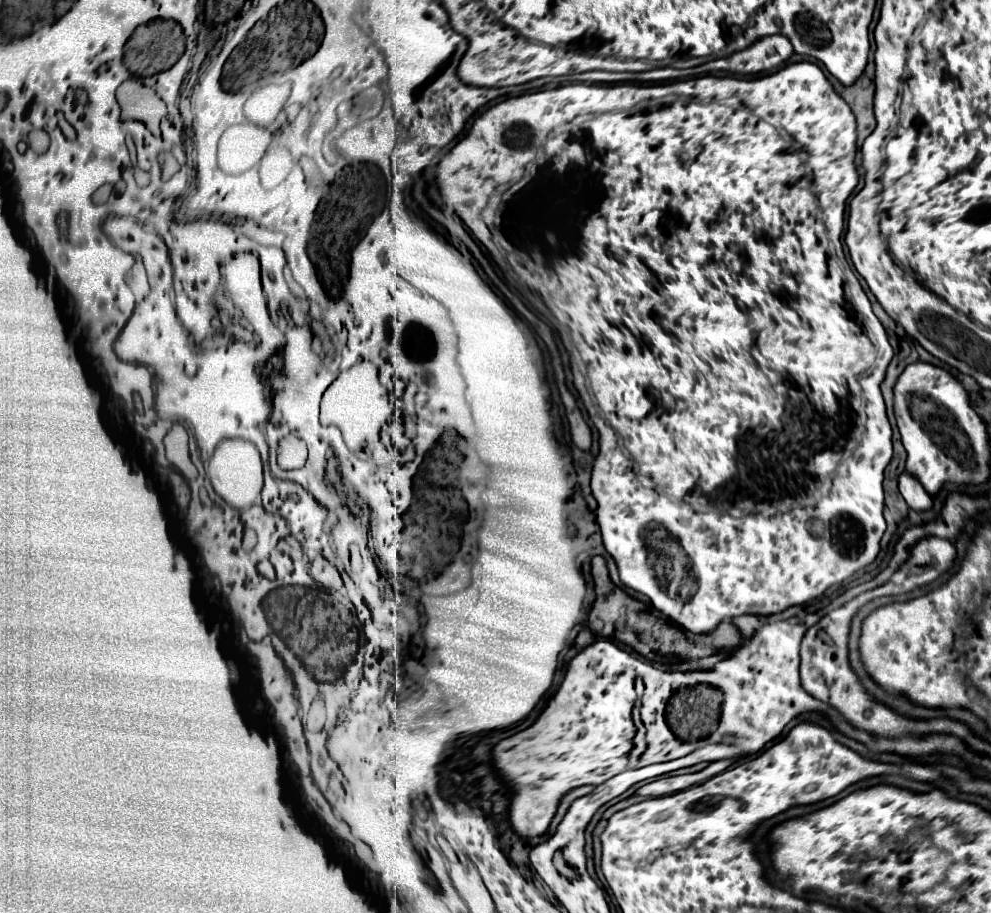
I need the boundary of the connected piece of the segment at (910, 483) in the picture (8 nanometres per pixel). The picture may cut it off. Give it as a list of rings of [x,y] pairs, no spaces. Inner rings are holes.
[[[903,472],[899,476],[899,492],[903,494],[905,502],[909,504],[909,508],[913,508],[915,512],[927,512],[933,508],[933,500],[931,496],[923,490],[923,486],[911,478],[907,472]]]

